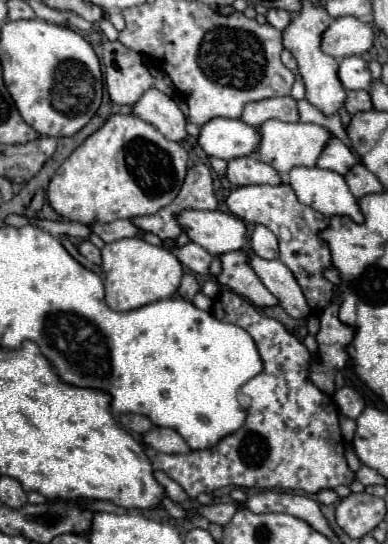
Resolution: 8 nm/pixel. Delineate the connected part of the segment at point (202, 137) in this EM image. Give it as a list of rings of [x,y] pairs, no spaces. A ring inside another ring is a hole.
[[[213,118],[199,128],[197,142],[207,156],[231,160],[255,152],[259,146],[259,132],[241,120]]]

